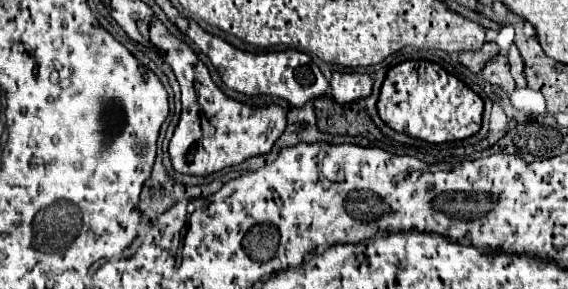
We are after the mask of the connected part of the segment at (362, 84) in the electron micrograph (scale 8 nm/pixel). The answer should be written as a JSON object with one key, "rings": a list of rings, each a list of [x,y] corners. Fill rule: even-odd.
{"rings":[[[333,72],[329,84],[333,90],[333,98],[339,104],[347,104],[347,102],[355,102],[359,98],[367,98],[373,88],[373,78],[369,74],[357,74],[357,72],[353,72],[353,74]]]}

